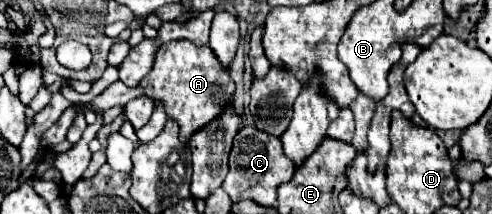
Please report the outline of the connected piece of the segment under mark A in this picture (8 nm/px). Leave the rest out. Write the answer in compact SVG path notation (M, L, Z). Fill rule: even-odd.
M190 40L168 42L168 44L160 46L160 50L156 54L156 60L154 60L152 72L146 78L142 78L142 82L138 86L133 88L124 86L122 82L114 82L104 92L94 96L90 102L86 102L86 104L72 104L70 108L64 110L64 114L58 118L58 122L54 122L50 126L50 130L46 130L42 146L52 148L52 146L64 142L70 124L78 116L78 110L82 110L82 114L86 114L88 110L104 112L104 110L108 110L112 106L124 106L132 98L137 98L142 96L142 94L146 94L146 96L150 96L154 100L162 100L164 102L166 114L180 124L180 140L186 144L188 138L196 130L206 126L206 122L214 120L222 112L222 108L232 100L234 80L230 78L228 70L220 66L218 58L214 58L214 52L208 46L196 46Z

